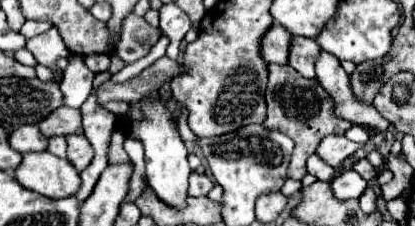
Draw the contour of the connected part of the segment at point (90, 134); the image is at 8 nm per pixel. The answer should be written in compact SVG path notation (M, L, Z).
M90 95L88 103L84 103L82 107L82 125L84 125L84 135L94 147L94 159L80 173L82 189L76 193L80 201L84 201L92 193L96 179L108 165L108 145L110 145L108 141L110 141L110 135L116 131L116 123L118 123L118 115L102 109L100 103L96 103L96 97Z

